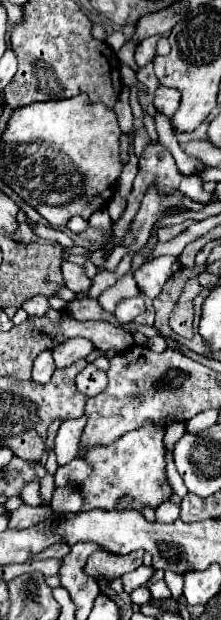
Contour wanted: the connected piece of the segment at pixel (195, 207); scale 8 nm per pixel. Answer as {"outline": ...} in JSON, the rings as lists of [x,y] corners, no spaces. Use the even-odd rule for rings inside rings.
{"outline":[[[156,185],[148,187],[148,193],[142,199],[140,211],[136,213],[134,221],[132,221],[132,231],[124,237],[122,245],[130,247],[130,253],[138,251],[140,247],[146,245],[148,237],[150,237],[150,229],[154,227],[154,223],[158,221],[158,217],[168,209],[168,207],[178,207],[178,205],[186,205],[192,211],[200,211],[204,204],[188,199],[188,195],[184,195],[182,191],[170,191],[170,193],[160,193],[156,189]]]}

